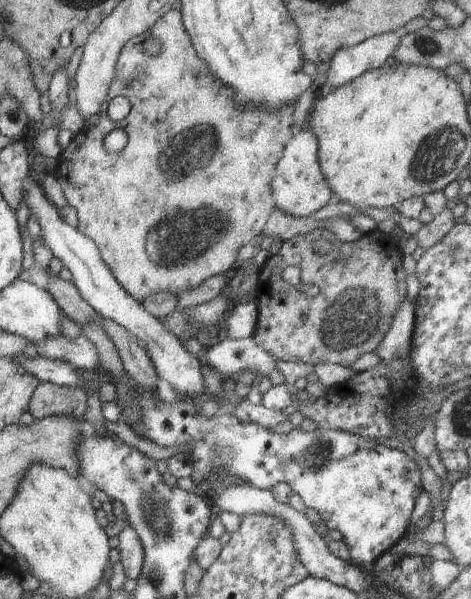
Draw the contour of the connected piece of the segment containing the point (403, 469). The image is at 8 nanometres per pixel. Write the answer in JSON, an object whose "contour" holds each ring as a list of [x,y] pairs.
{"contour":[[[135,389],[135,397],[137,397],[137,403],[141,405],[141,413],[143,413],[143,421],[135,427],[130,427],[130,429],[144,440],[148,440],[150,443],[155,443],[155,445],[160,447],[177,447],[177,445],[183,445],[183,447],[189,447],[189,457],[193,461],[193,473],[191,479],[195,487],[201,483],[201,481],[209,480],[215,484],[215,481],[225,475],[238,475],[241,477],[241,481],[245,483],[253,483],[257,489],[269,489],[275,499],[282,503],[288,504],[288,497],[291,493],[297,494],[302,500],[305,506],[310,507],[313,511],[317,511],[321,516],[320,525],[313,523],[313,525],[327,527],[328,529],[336,529],[343,535],[342,541],[349,548],[349,553],[351,554],[351,563],[356,565],[368,563],[374,564],[378,561],[385,553],[389,553],[391,549],[401,541],[407,534],[409,528],[409,521],[411,515],[415,508],[416,499],[423,492],[423,485],[421,481],[420,468],[417,464],[409,458],[409,456],[403,451],[398,449],[393,449],[391,447],[385,447],[385,445],[380,445],[372,440],[367,439],[366,436],[353,435],[349,431],[341,431],[339,429],[315,429],[315,431],[303,431],[303,429],[293,429],[287,434],[274,433],[269,431],[269,429],[263,429],[261,425],[257,423],[250,422],[244,423],[233,413],[220,413],[217,417],[205,417],[201,410],[197,409],[193,401],[177,401],[177,403],[169,403],[169,401],[163,401],[162,397],[158,393],[149,393],[145,389]]]}

